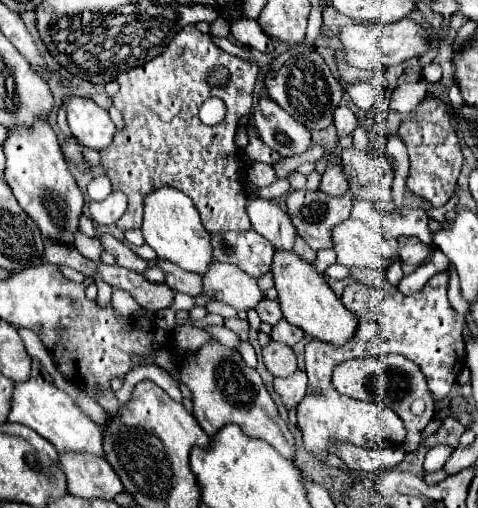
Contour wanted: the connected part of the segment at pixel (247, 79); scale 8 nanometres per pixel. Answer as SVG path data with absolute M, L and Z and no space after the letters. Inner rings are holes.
M188 26L156 60L122 72L116 78L120 90L112 100L124 118L124 126L116 130L110 146L98 152L100 166L112 182L112 190L128 196L128 208L116 222L120 230L140 228L142 200L160 186L174 186L188 194L208 232L240 232L250 228L244 170L236 164L236 156L242 150L234 146L234 134L238 120L250 116L256 76L256 62L226 54L214 46L208 34L202 34L196 26ZM216 66L228 68L228 84L212 86L208 82L210 68ZM212 96L222 98L228 112L220 124L206 126L200 122L198 110Z

